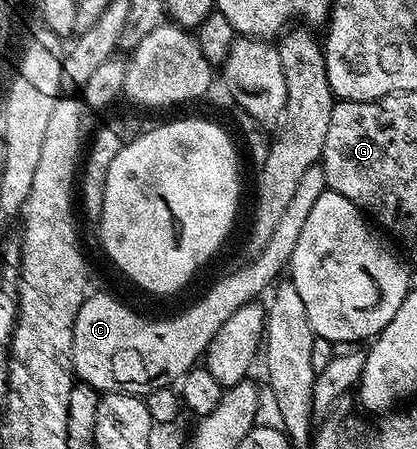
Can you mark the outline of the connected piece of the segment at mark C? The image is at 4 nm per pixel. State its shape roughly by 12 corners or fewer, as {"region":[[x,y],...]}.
{"region":[[304,172],[275,234],[198,304],[148,320],[101,292],[71,338],[76,379],[146,397],[176,385],[211,338],[290,267],[327,191]]}

